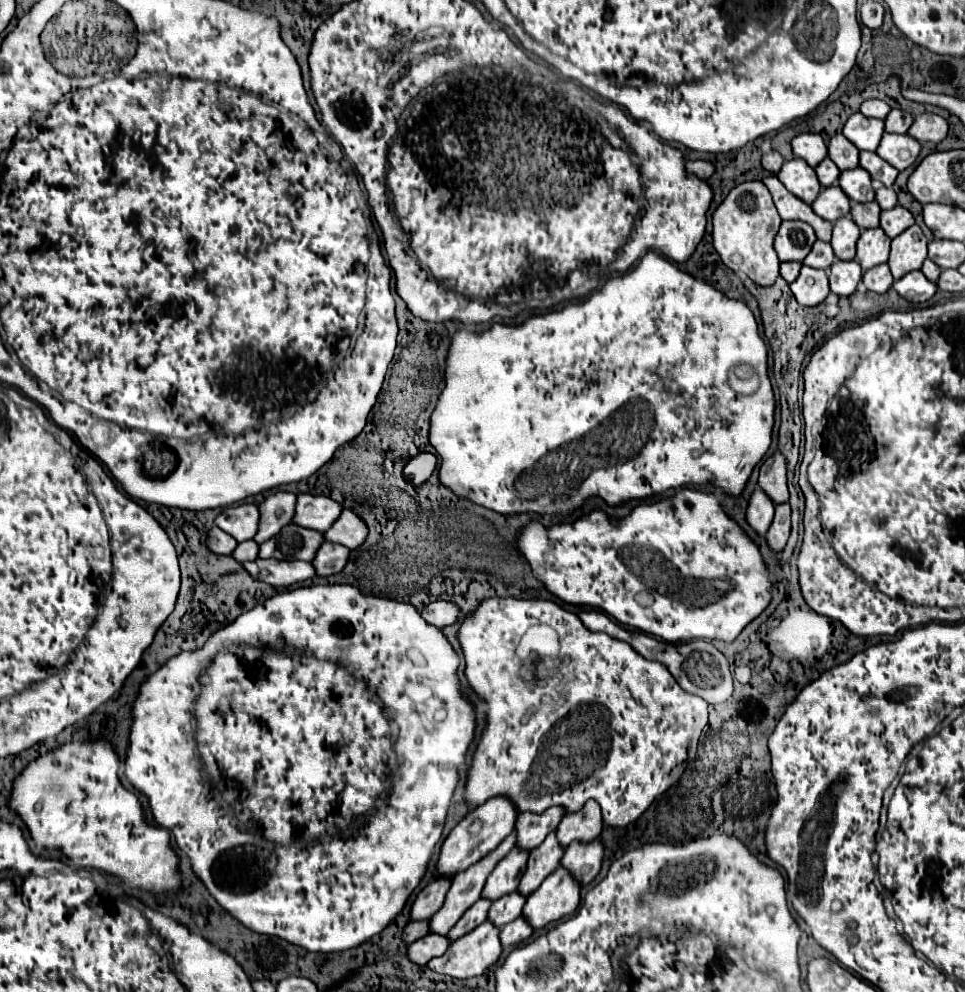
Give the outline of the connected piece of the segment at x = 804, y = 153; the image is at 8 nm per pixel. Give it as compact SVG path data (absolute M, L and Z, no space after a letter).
M801 133L793 141L793 155L803 157L811 167L817 167L827 157L825 139L819 133Z

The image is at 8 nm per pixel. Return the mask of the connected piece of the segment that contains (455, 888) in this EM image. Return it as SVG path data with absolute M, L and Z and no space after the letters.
M515 831L509 837L505 837L499 843L499 847L487 853L479 863L455 875L455 881L447 893L443 907L431 917L431 933L445 935L453 929L461 915L481 897L481 891L485 887L487 877L491 875L491 869L495 869L495 865L511 851L511 845L515 845Z

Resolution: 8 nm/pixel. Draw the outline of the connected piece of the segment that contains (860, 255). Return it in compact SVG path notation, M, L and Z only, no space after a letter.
M881 227L861 231L861 237L857 241L857 259L861 267L867 271L879 263L887 263L889 243L891 239L887 237L887 233Z

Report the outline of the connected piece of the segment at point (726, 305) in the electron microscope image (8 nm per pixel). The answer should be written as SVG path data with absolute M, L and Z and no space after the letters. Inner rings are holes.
M649 251L639 265L623 277L613 277L587 301L572 302L565 309L532 315L519 327L495 323L489 331L469 333L457 331L449 349L449 361L445 369L445 389L439 395L437 407L431 415L429 441L435 453L441 457L439 479L445 487L457 495L467 497L497 513L547 513L569 515L583 505L587 497L599 497L609 505L619 505L623 499L645 499L667 489L679 489L685 485L703 485L715 479L715 485L731 495L739 495L753 471L771 445L771 427L775 413L775 397L767 377L767 347L757 331L757 321L751 309L743 301L727 299L721 291L713 289L701 279L681 273L665 257ZM737 365L749 365L759 375L759 389L751 395L743 395L731 389L729 371Z

